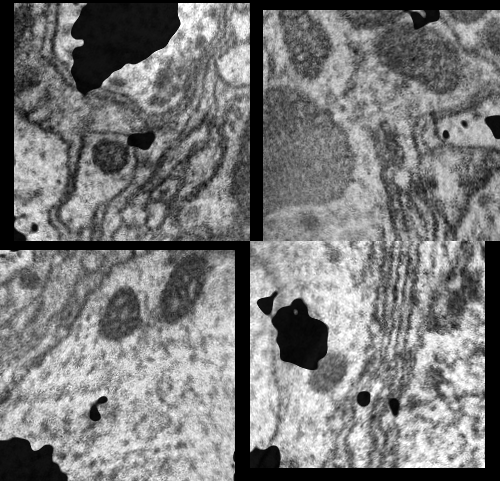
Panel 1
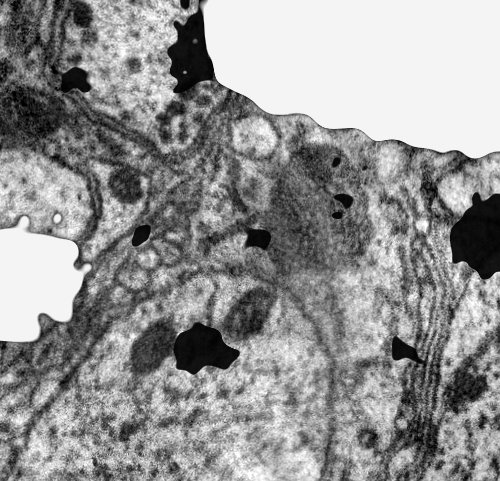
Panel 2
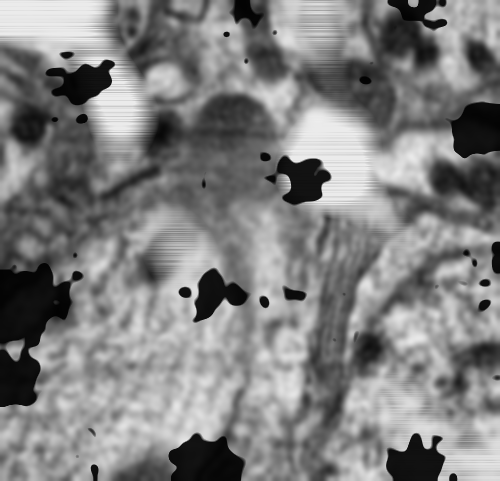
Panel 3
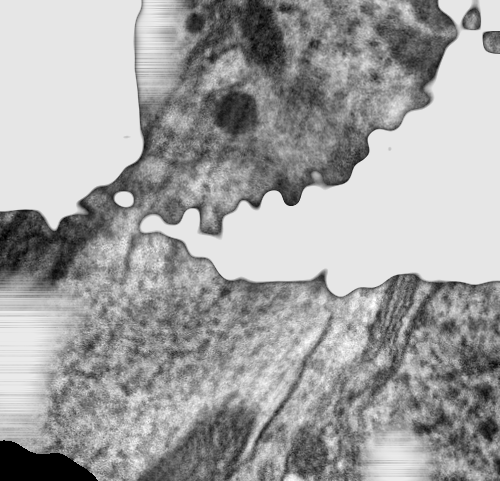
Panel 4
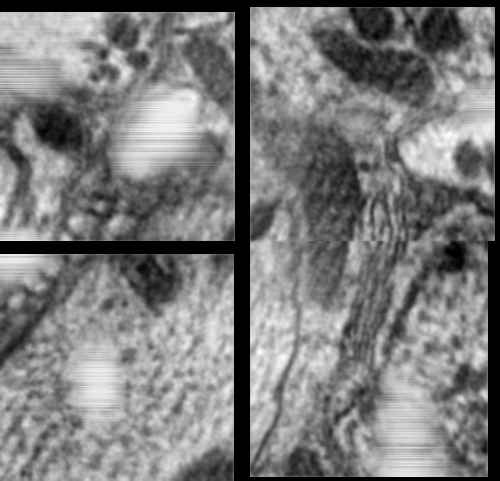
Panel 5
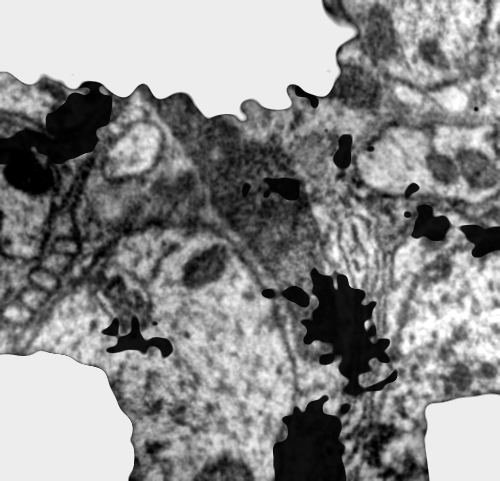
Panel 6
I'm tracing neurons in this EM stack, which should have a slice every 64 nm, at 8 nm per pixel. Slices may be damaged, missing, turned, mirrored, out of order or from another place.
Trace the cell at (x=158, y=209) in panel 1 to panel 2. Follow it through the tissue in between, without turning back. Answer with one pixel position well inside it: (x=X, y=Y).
(x=170, y=254)

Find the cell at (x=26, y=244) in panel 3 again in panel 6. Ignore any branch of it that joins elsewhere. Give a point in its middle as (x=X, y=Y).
(x=33, y=298)

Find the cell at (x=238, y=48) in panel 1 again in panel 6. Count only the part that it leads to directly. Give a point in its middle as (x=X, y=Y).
(x=133, y=155)

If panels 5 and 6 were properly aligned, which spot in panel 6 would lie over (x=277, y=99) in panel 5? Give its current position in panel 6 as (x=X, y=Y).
(x=229, y=137)

